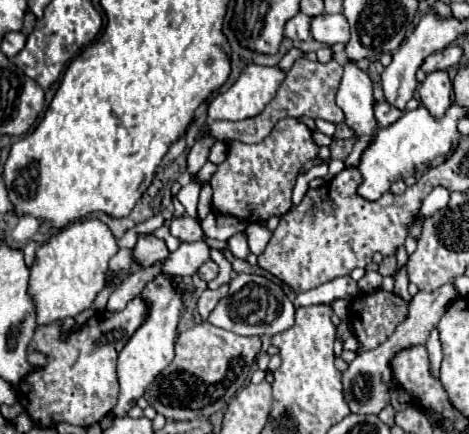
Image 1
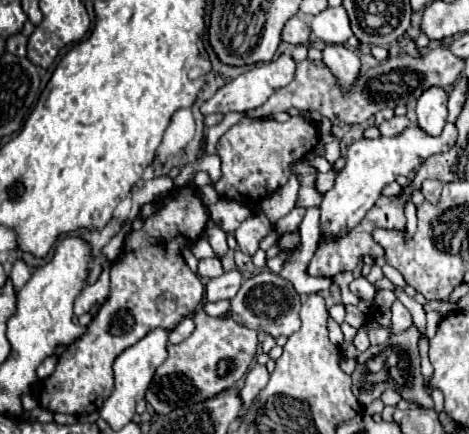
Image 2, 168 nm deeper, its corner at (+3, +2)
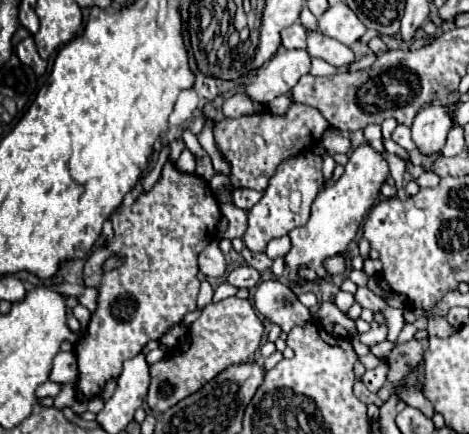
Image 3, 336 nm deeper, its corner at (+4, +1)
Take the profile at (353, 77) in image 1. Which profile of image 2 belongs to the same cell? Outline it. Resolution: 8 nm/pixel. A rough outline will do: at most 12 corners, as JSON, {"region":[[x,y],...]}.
{"region":[[326,44],[322,62],[342,88],[360,74],[360,58],[346,46]]}

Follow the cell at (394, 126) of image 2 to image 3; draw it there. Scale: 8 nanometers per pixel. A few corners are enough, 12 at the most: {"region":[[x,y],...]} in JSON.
{"region":[[397,125],[391,139],[407,151],[417,145],[411,139],[411,127]]}

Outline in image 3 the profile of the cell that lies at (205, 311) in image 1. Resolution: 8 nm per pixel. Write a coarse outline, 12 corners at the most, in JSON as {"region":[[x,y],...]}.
{"region":[[245,265],[227,275],[233,287],[253,289],[259,283],[259,271]]}

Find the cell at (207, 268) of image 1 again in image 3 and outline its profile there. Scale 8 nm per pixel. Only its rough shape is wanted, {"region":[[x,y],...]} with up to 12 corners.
{"region":[[211,241],[199,255],[199,271],[207,277],[225,273],[219,243]]}

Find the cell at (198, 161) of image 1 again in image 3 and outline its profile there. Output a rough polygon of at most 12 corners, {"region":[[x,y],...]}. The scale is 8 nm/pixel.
{"region":[[243,93],[223,103],[225,117],[243,117],[263,111]]}

